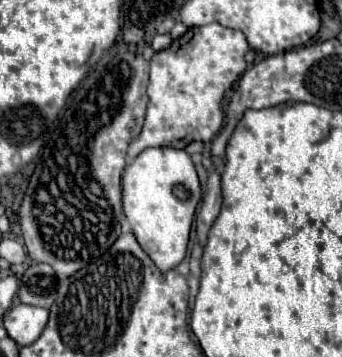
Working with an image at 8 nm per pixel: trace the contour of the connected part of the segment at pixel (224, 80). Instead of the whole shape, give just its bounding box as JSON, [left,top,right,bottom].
[129,22,249,158]

